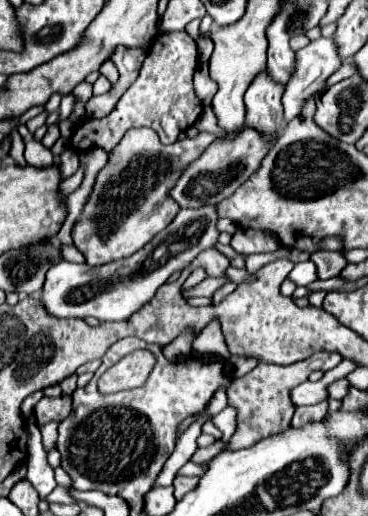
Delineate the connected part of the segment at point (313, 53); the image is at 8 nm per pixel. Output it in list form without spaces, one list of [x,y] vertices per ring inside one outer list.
[[[330,38],[310,42],[306,48],[296,52],[296,60],[298,62],[282,98],[286,122],[298,116],[298,112],[302,112],[304,102],[308,98],[316,98],[324,90],[330,74],[340,68],[336,44]]]

